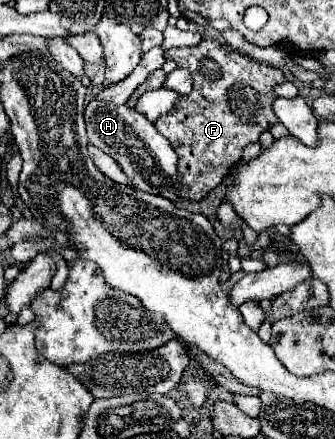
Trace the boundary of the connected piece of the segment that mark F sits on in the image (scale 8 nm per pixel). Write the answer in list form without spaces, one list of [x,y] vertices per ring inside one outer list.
[[[203,38],[193,48],[171,48],[165,52],[165,58],[191,72],[193,90],[181,96],[181,106],[177,106],[173,114],[159,118],[155,128],[169,140],[179,156],[179,196],[183,200],[201,200],[221,184],[225,170],[241,160],[243,148],[249,142],[257,142],[259,134],[277,122],[271,110],[275,100],[273,86],[287,78],[279,68],[251,60],[219,44],[217,38]]]

